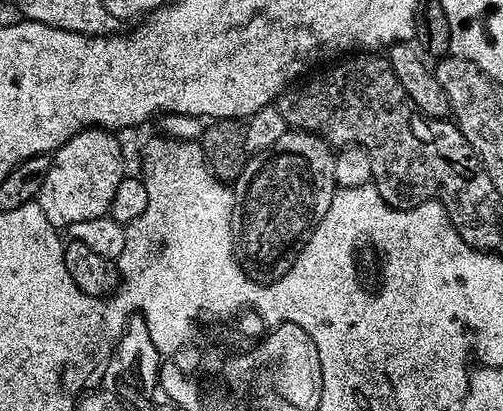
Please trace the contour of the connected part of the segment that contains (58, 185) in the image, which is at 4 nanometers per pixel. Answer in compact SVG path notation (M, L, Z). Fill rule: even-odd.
M90 128L69 138L52 155L47 180L39 192L36 203L52 226L67 228L79 220L106 217L115 197L115 190L127 174L125 154L116 133Z

